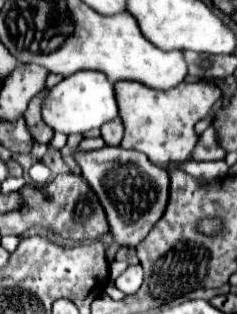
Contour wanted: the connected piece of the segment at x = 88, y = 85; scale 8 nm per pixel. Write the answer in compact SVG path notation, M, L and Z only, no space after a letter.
M79 71L57 83L43 103L45 123L61 133L85 133L119 117L115 85L101 71Z

